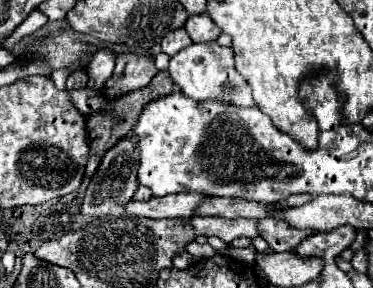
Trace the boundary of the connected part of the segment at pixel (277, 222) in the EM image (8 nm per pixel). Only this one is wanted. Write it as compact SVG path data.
M263 218L257 220L257 228L261 238L275 250L275 252L287 252L297 248L297 244L301 244L301 240L317 234L317 232L301 232L299 228L293 228L289 224L285 224L285 220L281 218Z

